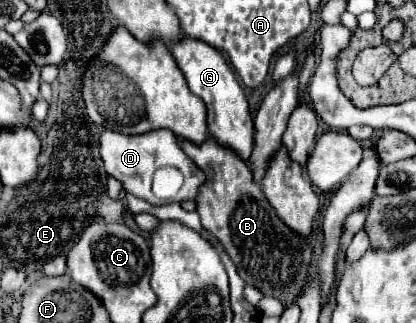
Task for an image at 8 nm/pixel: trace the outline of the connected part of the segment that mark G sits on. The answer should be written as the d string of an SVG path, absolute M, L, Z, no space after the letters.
M183 35L175 43L171 43L169 51L173 53L181 73L185 75L191 93L197 95L207 107L209 135L215 137L223 147L233 149L237 155L241 155L241 159L247 161L251 155L251 149L253 149L253 133L255 133L253 131L253 119L249 115L245 93L239 87L235 73L227 65L221 51L217 51L209 43L193 39L189 35Z

